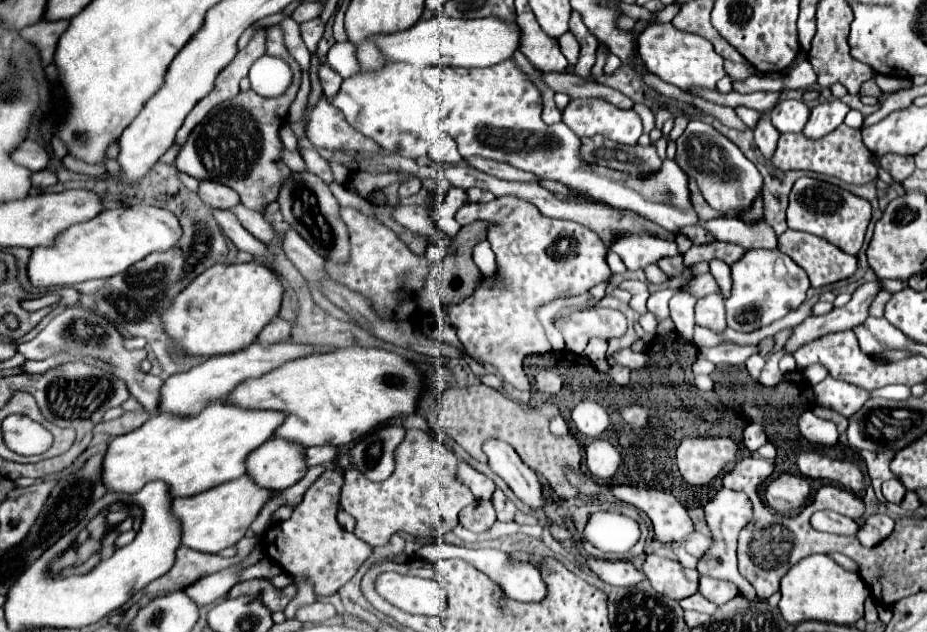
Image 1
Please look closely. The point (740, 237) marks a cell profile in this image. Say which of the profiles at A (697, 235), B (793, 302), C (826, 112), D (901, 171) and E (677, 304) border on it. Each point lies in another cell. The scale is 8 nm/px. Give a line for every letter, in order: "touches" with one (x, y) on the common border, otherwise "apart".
A: touches (707, 231)
B: touches (761, 248)
C: apart
D: apart
E: apart

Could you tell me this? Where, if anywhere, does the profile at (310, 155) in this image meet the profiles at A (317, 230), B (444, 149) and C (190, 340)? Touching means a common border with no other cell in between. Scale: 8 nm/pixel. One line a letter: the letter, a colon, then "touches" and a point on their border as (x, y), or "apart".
A: touches (317, 176)
B: apart
C: apart

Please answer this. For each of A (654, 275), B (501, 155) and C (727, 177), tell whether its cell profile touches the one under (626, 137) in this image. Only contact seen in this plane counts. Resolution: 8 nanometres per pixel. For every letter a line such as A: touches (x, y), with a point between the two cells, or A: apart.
A: apart
B: touches (572, 130)
C: apart

